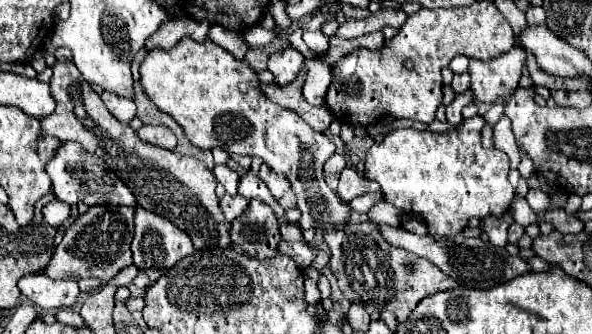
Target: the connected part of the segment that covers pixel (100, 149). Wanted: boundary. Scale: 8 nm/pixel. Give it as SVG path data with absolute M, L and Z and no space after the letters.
M59 59L53 65L53 79L49 87L57 101L57 109L39 119L45 133L57 137L59 141L75 141L83 145L85 151L101 157L107 167L131 189L139 207L167 217L183 229L191 237L197 251L205 247L231 247L231 223L223 217L219 197L215 195L215 175L199 159L177 155L175 151L141 141L127 123L117 121L107 111L99 93L91 89L79 69L75 69L73 61Z

